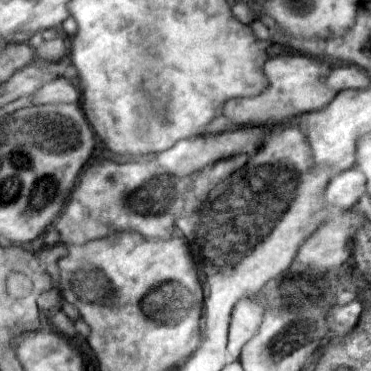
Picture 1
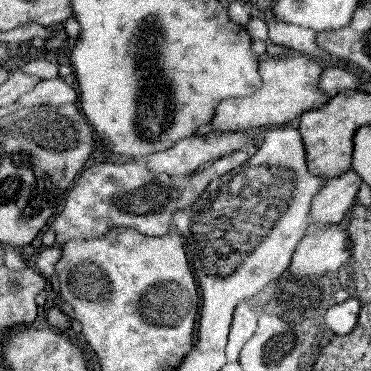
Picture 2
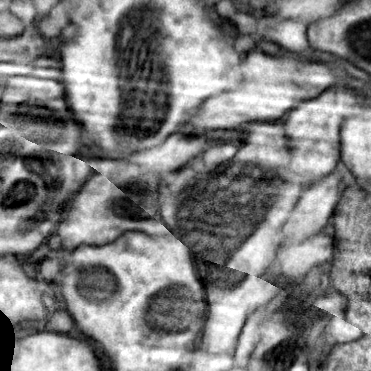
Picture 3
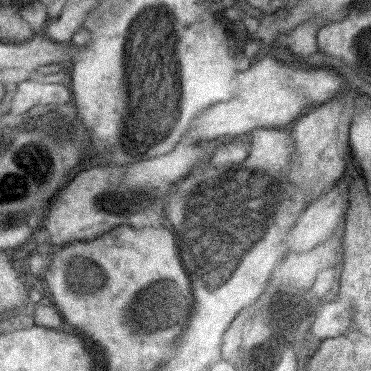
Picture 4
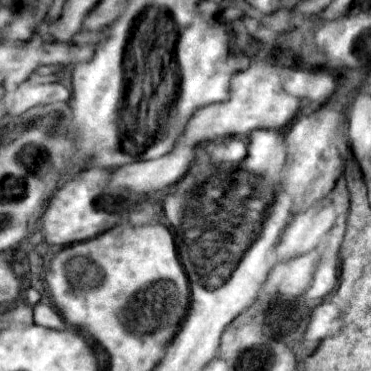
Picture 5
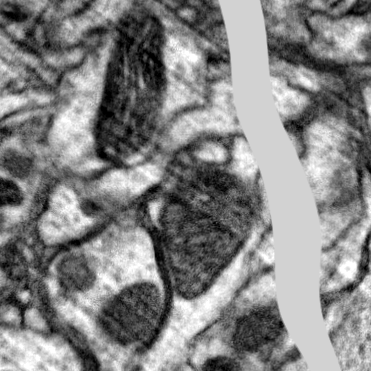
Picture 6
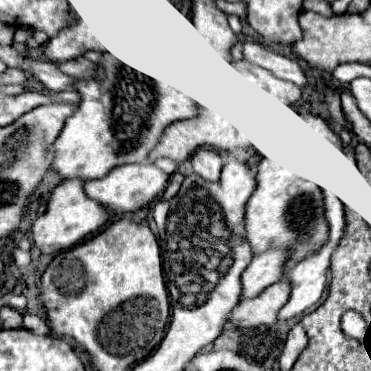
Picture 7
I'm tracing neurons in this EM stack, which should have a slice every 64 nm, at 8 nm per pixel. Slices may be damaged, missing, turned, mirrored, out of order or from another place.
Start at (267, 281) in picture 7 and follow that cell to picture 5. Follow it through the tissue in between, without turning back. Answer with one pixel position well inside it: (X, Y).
(304, 232)

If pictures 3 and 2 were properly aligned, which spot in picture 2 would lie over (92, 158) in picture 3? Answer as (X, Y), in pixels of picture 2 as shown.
(103, 163)

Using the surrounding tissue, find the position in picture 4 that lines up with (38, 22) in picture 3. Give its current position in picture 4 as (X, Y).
(49, 27)

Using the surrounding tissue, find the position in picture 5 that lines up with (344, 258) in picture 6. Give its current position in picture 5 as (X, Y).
(318, 266)

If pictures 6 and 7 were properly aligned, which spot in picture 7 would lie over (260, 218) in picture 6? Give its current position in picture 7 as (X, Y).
(253, 240)

